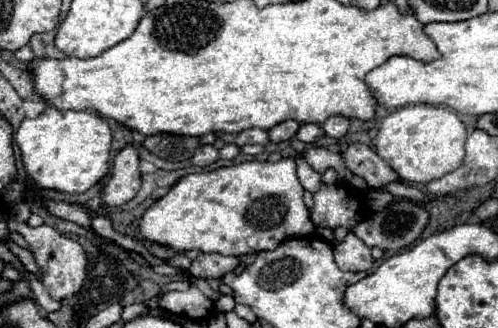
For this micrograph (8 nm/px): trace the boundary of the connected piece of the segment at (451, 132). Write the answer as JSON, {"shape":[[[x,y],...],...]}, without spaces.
{"shape":[[[414,104],[398,108],[382,120],[376,136],[376,152],[388,162],[388,166],[408,184],[428,184],[454,172],[464,160],[466,128],[456,112],[442,106]]]}

